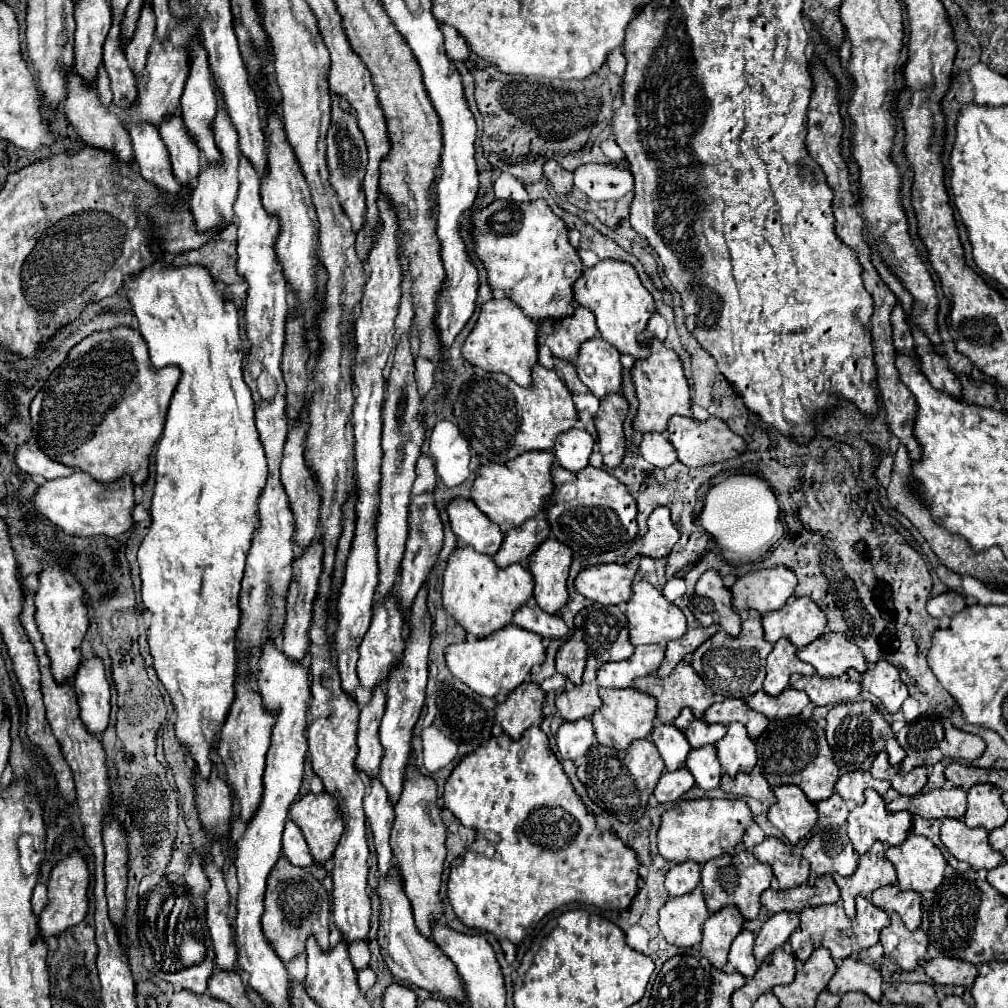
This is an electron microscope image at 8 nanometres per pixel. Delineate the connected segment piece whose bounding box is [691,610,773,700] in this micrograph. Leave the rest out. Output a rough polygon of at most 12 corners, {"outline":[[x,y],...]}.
{"outline":[[749,610],[739,636],[719,630],[693,652],[717,698],[761,688],[773,644]]}

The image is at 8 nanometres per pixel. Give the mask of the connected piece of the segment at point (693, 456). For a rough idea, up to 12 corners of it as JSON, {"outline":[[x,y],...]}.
{"outline":[[673,416],[671,446],[691,468],[737,458],[745,440],[715,416]]}

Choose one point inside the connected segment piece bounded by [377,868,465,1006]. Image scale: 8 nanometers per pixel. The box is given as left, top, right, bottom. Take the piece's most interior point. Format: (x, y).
(411, 958)

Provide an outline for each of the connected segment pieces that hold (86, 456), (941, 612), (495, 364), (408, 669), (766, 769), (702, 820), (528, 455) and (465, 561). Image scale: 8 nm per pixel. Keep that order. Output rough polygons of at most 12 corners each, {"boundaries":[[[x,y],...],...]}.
{"boundaries":[[[131,326],[71,348],[31,402],[53,460],[149,474],[177,366]],[[957,592],[935,596],[927,602],[935,618],[953,616],[965,608]],[[509,298],[489,300],[461,354],[529,386],[535,324]],[[423,586],[387,682],[381,784],[395,806],[425,704],[431,616]],[[813,718],[771,720],[753,772],[795,784],[813,804],[839,768]],[[739,798],[683,800],[661,816],[675,864],[733,854],[753,822]],[[551,450],[479,466],[473,504],[501,530],[549,504]],[[455,548],[443,608],[477,638],[533,596],[523,564]]]}

